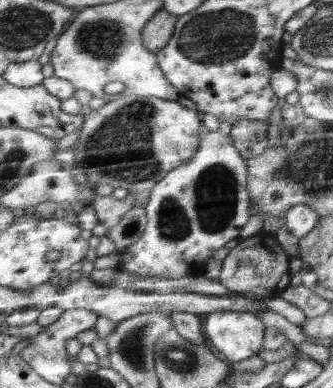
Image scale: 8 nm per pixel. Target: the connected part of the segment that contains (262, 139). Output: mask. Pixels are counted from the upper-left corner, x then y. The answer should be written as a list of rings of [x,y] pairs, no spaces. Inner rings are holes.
[[[242,120],[234,126],[231,136],[235,146],[249,161],[269,150],[270,124],[258,120]]]

